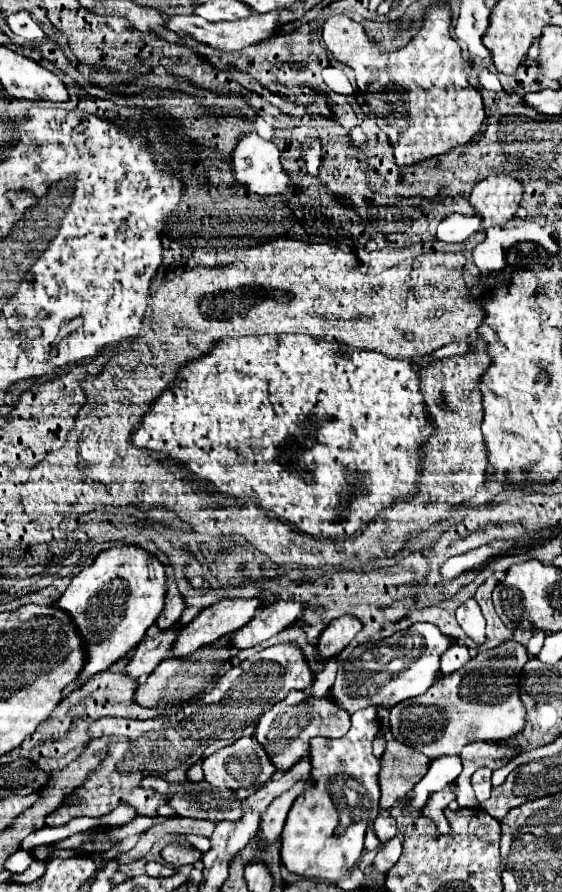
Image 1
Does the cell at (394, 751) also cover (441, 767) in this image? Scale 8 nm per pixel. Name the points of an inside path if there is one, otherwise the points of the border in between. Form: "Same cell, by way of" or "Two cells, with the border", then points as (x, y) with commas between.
Two cells, with the border (409, 798), (414, 786), (427, 774), (431, 761), (435, 759)

